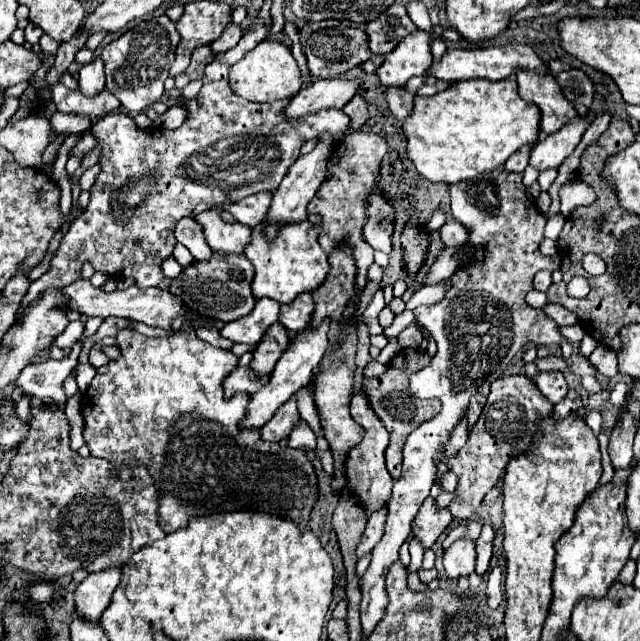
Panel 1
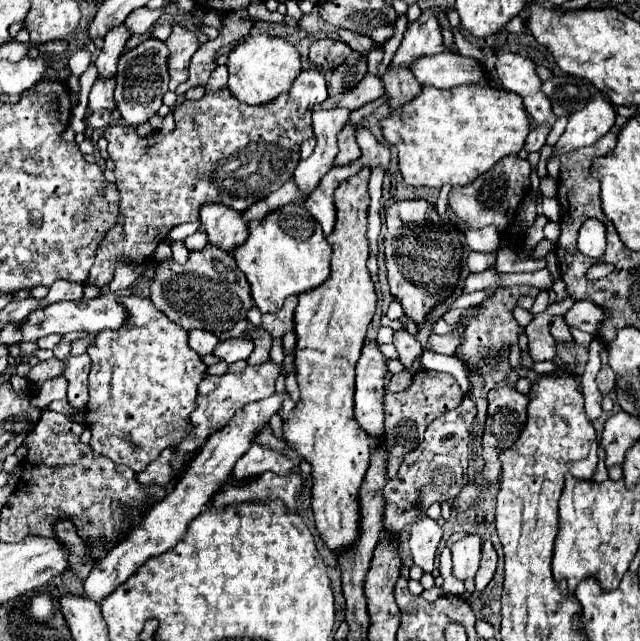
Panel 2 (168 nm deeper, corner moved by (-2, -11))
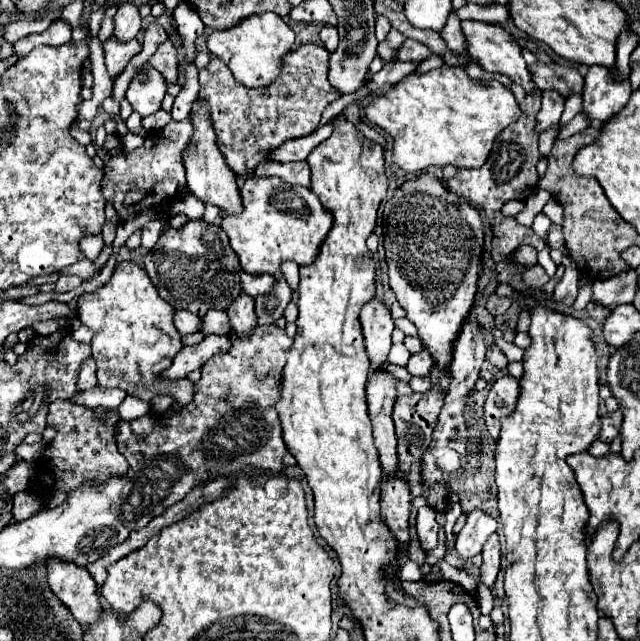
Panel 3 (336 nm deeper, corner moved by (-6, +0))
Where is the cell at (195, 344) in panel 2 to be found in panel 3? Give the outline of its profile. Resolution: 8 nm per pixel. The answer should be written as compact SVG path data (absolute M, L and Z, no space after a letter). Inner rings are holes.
M176 309L176 311L174 311L174 327L178 329L180 335L194 333L194 331L198 331L198 317L196 317L194 313Z

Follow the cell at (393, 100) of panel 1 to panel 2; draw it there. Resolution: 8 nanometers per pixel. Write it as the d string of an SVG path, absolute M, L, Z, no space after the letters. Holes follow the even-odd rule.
M406 68L388 70L382 76L382 84L386 88L388 104L390 104L392 110L400 108L400 104L408 104L408 100L414 100L416 94L422 90L420 82L416 82L412 72L406 70Z

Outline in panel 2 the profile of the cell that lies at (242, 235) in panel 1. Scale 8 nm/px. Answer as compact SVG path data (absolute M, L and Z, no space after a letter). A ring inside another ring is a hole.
M222 204L200 208L200 222L206 228L208 242L216 244L224 252L232 252L236 244L244 244L244 238L248 238L248 226L244 224L242 214Z

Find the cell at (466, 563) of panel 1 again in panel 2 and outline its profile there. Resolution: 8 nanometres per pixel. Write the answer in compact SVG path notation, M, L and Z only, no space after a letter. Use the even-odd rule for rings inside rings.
M474 534L458 540L452 544L452 562L454 562L454 576L458 580L474 578L480 566L480 544L482 540Z

